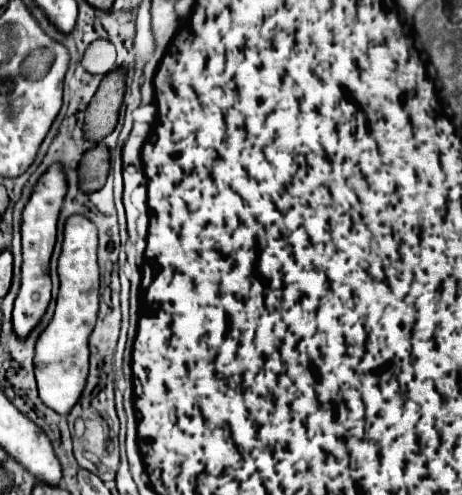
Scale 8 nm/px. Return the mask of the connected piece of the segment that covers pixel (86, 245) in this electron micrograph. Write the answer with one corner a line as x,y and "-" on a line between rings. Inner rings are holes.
71,215
65,223
65,239
57,273
61,285
55,315
35,343
35,379
41,401
59,415
67,415
85,387
89,373
87,339
95,327
99,311
97,227
83,215

